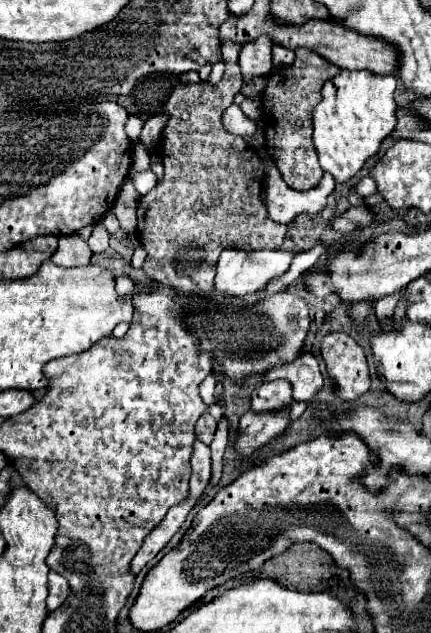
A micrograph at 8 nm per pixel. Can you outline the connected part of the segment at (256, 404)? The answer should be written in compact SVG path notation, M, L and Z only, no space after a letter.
M288 380L264 382L260 388L252 392L252 410L278 410L292 404L292 384Z

